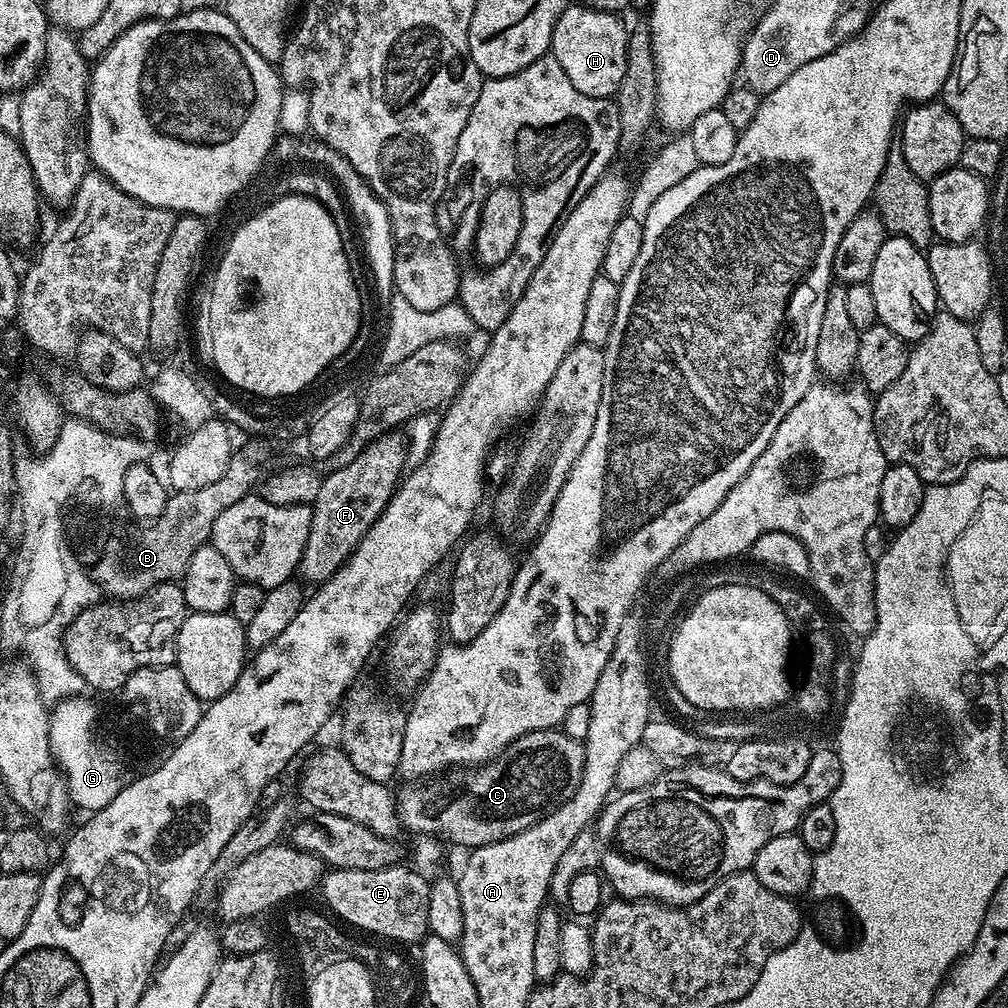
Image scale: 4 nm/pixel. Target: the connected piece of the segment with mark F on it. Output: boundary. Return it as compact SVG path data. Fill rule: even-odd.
M373 439L346 466L334 468L321 479L318 498L310 506L312 521L306 546L302 550L299 575L319 586L330 579L356 548L358 542L380 517L388 499L396 491L406 456L403 443L396 440Z

